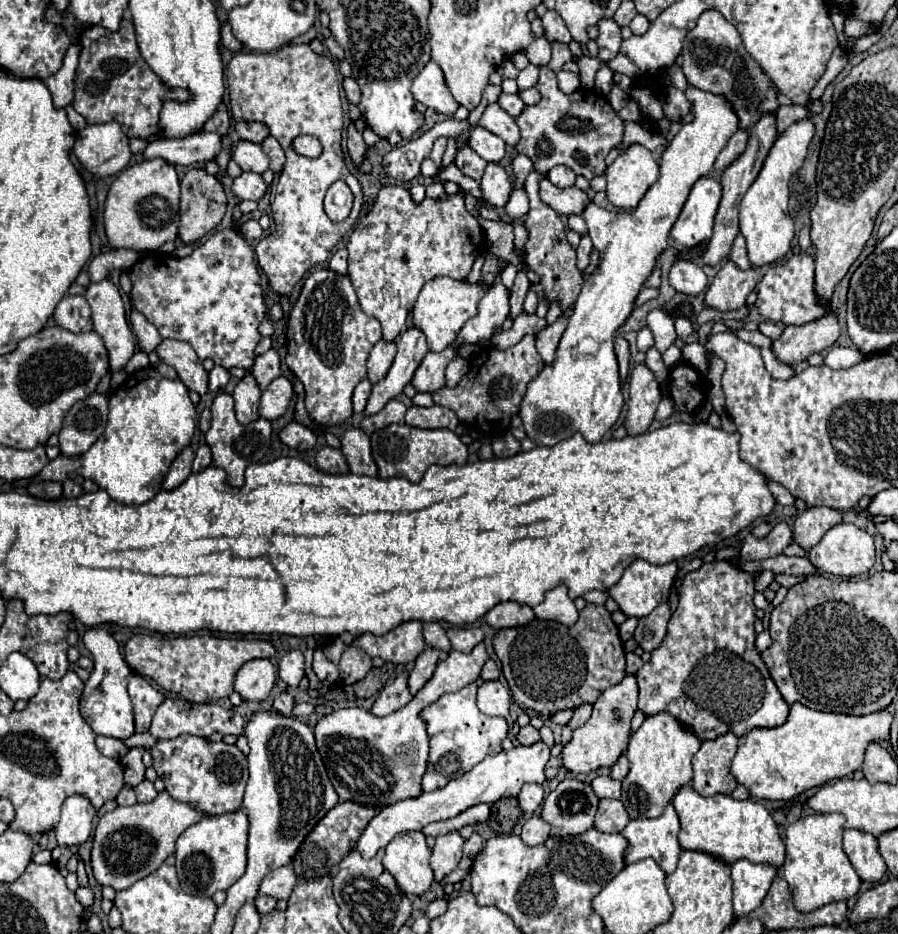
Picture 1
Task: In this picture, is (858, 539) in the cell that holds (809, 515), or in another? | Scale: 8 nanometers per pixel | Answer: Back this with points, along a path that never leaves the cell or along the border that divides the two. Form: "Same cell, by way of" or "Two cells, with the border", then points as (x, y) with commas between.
Two cells, with the border (807, 551), (816, 546), (832, 526), (843, 522)

